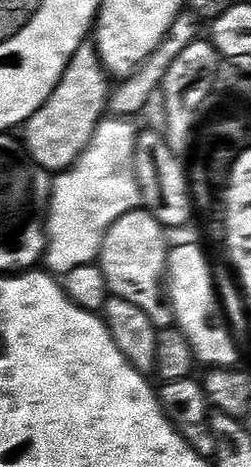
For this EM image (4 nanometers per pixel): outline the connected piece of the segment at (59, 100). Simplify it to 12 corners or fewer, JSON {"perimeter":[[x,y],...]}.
{"perimeter":[[93,41],[24,123],[30,161],[69,170],[108,110]]}

